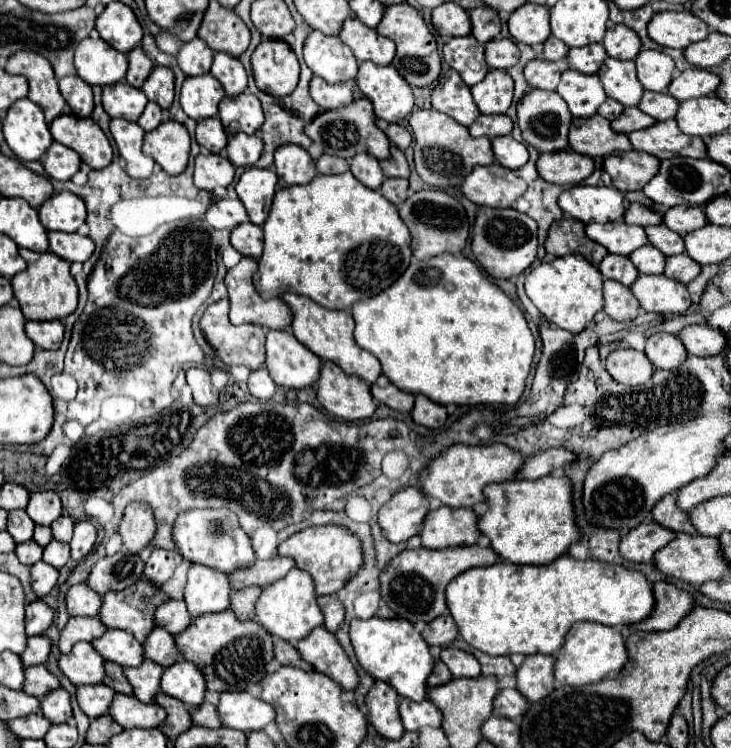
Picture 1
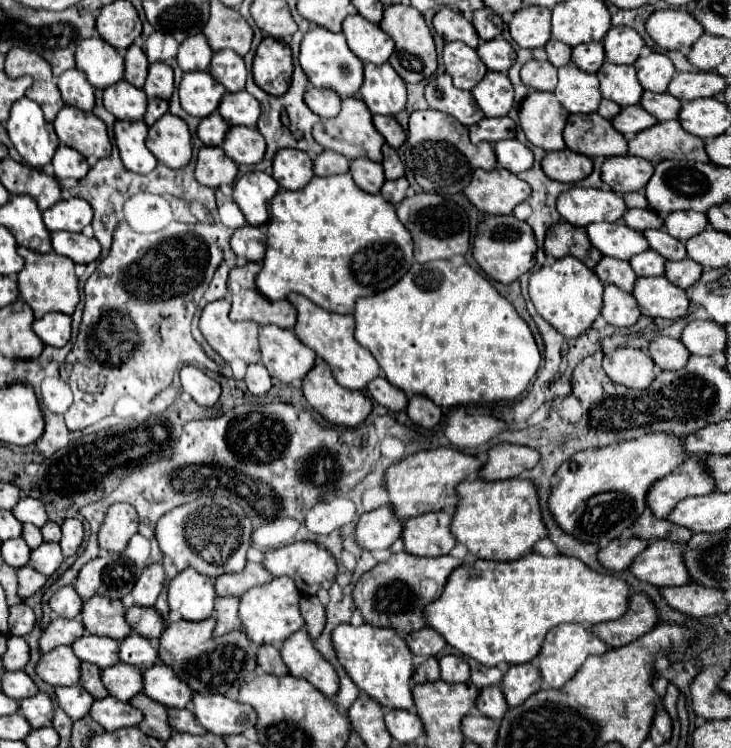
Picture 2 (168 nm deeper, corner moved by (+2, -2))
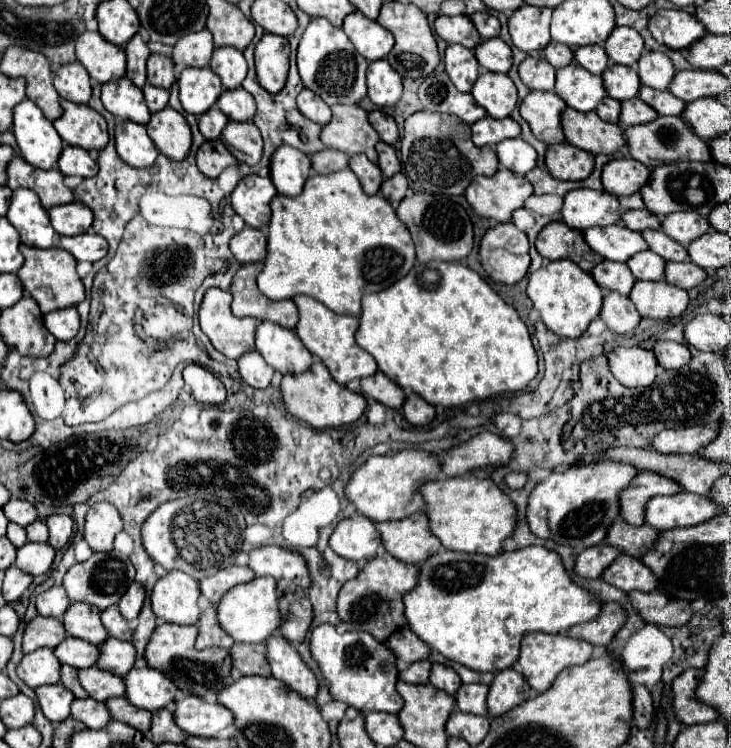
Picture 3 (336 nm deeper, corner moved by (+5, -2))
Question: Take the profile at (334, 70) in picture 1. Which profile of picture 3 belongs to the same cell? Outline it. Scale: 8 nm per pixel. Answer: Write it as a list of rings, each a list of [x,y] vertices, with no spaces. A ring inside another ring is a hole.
[[[317,17],[311,19],[309,27],[305,29],[299,49],[297,49],[297,69],[301,75],[301,81],[307,89],[311,89],[315,95],[319,95],[327,105],[355,105],[367,95],[367,83],[365,83],[365,71],[367,71],[367,59],[351,49],[351,41],[345,35],[343,29],[333,27],[327,19]]]

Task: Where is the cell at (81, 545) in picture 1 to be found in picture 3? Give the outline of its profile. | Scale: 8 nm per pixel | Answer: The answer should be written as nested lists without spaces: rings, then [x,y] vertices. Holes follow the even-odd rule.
[[[49,515],[47,527],[49,527],[49,545],[53,549],[61,549],[69,543],[73,533],[73,519],[69,515]]]

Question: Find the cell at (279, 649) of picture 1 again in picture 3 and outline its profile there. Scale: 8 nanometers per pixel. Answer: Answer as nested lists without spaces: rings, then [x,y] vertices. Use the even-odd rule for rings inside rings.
[[[235,643],[229,651],[233,659],[233,667],[241,675],[259,675],[259,677],[269,677],[271,669],[267,667],[265,659],[265,645],[247,645],[247,643]]]

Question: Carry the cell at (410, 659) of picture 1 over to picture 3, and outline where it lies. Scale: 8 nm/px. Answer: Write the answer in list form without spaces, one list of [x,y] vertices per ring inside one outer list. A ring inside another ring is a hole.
[[[319,625],[311,631],[311,657],[317,661],[323,679],[329,685],[329,693],[335,701],[345,703],[347,707],[353,707],[361,711],[363,715],[367,711],[381,711],[381,713],[399,713],[403,707],[403,699],[399,697],[395,685],[397,685],[397,659],[377,639],[373,639],[369,633],[337,633],[333,625]]]

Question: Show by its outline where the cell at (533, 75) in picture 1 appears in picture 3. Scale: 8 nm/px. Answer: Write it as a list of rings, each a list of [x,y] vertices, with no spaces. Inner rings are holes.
[[[527,57],[519,65],[519,75],[521,75],[521,81],[529,89],[553,91],[553,85],[555,85],[555,69],[543,57]]]

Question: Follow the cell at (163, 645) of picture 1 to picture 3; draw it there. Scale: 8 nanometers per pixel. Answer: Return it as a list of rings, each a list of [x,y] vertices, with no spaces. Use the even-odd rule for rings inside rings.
[[[115,637],[105,639],[103,645],[99,645],[99,659],[95,667],[109,671],[113,675],[127,675],[135,663],[135,647],[131,641],[119,641]]]

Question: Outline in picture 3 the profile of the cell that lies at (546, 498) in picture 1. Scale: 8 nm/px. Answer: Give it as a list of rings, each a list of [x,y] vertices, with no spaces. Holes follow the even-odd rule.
[[[473,475],[435,479],[421,487],[421,495],[427,505],[429,531],[445,549],[497,555],[501,553],[501,541],[515,529],[515,505],[491,479],[475,479]]]

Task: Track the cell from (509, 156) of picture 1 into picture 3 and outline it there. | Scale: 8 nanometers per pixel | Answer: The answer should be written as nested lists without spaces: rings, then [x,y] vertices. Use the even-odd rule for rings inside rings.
[[[521,137],[501,141],[495,147],[495,151],[497,151],[499,163],[517,175],[525,175],[537,165],[537,151]]]

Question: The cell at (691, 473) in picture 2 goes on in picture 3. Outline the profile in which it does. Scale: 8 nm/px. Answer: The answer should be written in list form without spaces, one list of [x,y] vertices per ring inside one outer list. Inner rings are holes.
[[[641,471],[639,475],[635,475],[631,487],[625,487],[619,495],[621,517],[629,525],[643,525],[643,509],[651,497],[675,495],[679,491],[681,487],[677,487],[673,479],[667,479],[651,471]]]

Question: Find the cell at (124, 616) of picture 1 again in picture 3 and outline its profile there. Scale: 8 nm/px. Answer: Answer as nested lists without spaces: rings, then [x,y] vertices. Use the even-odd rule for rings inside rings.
[[[71,603],[65,611],[63,627],[71,637],[79,637],[93,645],[101,645],[103,639],[107,639],[107,629],[101,625],[99,615],[101,611],[89,607],[87,603]]]

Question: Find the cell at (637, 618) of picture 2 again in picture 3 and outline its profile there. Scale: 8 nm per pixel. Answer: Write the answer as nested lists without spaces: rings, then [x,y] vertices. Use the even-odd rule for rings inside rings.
[[[603,603],[595,619],[571,627],[565,635],[605,647],[615,637],[615,633],[621,629],[623,623],[625,623],[625,611],[617,603]]]

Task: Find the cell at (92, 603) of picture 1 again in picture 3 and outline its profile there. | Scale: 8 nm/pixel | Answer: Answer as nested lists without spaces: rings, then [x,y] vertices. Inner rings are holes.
[[[51,587],[45,593],[37,595],[35,605],[37,605],[37,613],[39,615],[61,619],[63,613],[69,607],[69,599],[67,599],[67,593],[65,593],[63,587]]]

